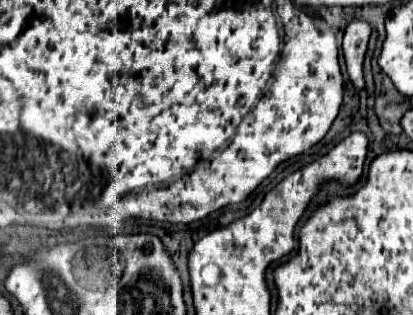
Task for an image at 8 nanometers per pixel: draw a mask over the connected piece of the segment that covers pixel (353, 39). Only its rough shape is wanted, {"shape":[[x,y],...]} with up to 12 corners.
{"shape":[[354,20],[344,32],[344,60],[354,88],[364,88],[362,60],[370,24]]}

